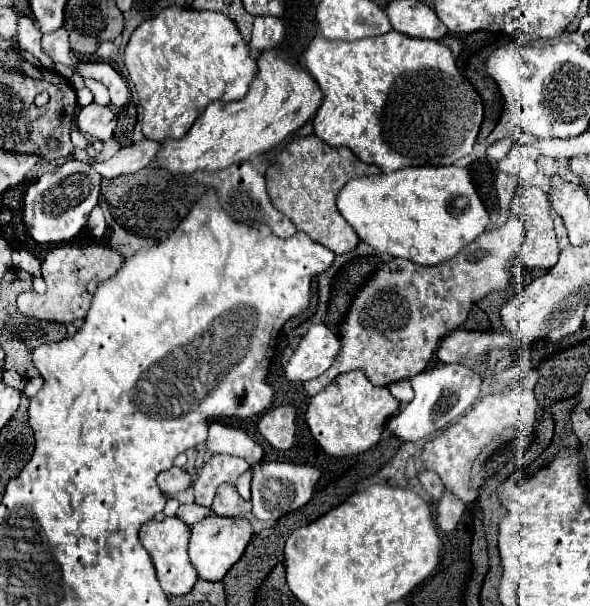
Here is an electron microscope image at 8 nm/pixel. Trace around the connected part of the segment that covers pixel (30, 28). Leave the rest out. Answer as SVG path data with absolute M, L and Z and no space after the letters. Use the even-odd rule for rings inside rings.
M19 16L19 34L17 34L17 44L29 52L31 56L35 56L43 68L51 70L53 66L53 60L43 52L41 48L41 32L39 32L39 26L29 20L27 16Z

